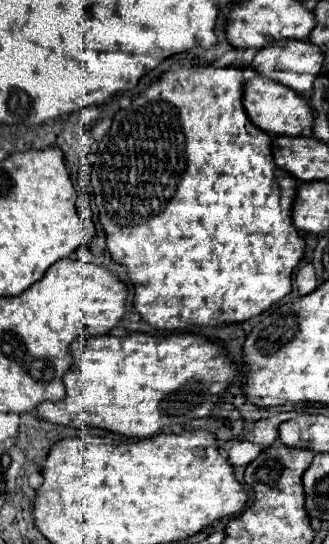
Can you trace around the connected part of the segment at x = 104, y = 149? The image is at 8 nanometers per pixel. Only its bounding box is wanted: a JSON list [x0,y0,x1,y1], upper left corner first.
[91,62,305,330]

